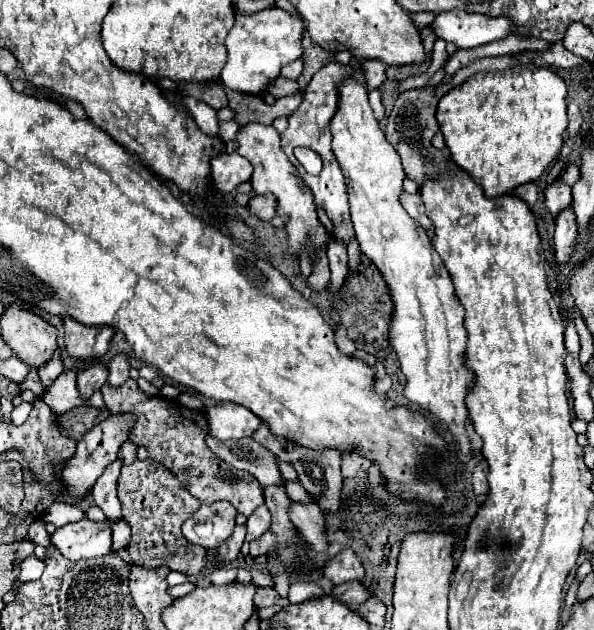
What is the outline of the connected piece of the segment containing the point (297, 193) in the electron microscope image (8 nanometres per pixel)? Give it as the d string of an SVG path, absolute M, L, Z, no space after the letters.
M247 123L239 129L235 141L227 143L227 149L243 155L245 159L251 161L251 165L255 167L253 177L251 177L251 185L257 193L273 193L277 197L277 211L281 217L289 217L289 223L285 225L287 233L289 233L289 243L287 243L287 251L293 257L299 257L303 253L303 245L311 239L311 247L313 247L313 255L311 259L315 261L315 253L317 249L327 243L327 231L323 229L323 225L317 219L315 213L315 203L311 197L311 191L303 185L295 165L287 159L287 155L281 149L279 143L279 133L275 131L275 127L271 125L263 125L263 123Z

